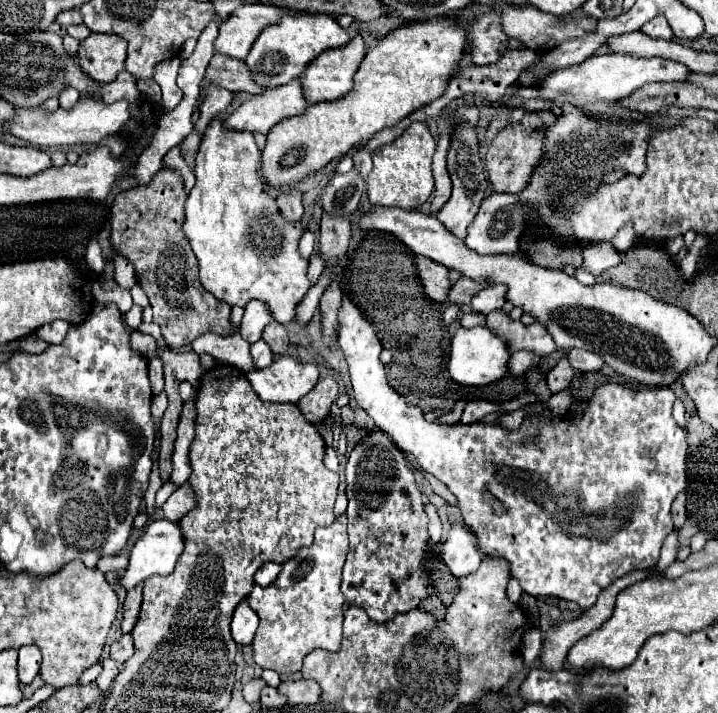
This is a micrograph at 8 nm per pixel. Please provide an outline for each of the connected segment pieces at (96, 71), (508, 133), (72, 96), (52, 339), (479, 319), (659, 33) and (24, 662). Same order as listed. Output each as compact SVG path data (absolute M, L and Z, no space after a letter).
M90 34L86 40L80 42L78 64L98 84L114 82L118 72L124 70L124 60L126 60L126 40L118 38L116 34Z
M526 114L518 124L506 126L502 132L498 132L498 136L488 146L488 156L486 156L488 182L492 184L494 192L520 192L520 190L524 190L534 166L538 164L538 160L542 156L544 130L546 130L546 126L534 114Z
M64 88L64 92L60 94L60 106L66 110L72 110L72 106L80 100L80 94L74 88Z
M54 320L42 328L38 328L38 336L50 344L60 344L68 332L70 324L68 322L62 322L62 320Z
M470 312L470 314L464 314L464 318L462 318L462 326L464 326L464 328L486 326L486 316L484 316L484 314L474 314L474 312Z
M662 14L656 16L654 20L646 22L646 24L642 26L642 32L648 34L650 38L664 38L664 40L670 40L670 38L674 36L670 24L666 22L666 16L662 16Z
M22 646L20 648L20 660L18 660L20 682L30 684L38 676L40 664L42 664L42 652L38 650L38 646Z

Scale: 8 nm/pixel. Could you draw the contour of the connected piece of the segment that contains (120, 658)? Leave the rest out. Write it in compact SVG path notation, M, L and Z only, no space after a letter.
M122 634L112 646L110 646L110 658L122 666L132 656L132 634Z

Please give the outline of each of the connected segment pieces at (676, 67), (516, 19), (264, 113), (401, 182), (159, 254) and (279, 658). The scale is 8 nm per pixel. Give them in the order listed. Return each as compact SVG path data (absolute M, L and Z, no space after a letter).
M600 54L590 56L578 66L570 66L566 70L556 70L540 82L540 96L546 100L558 98L558 94L574 94L580 100L620 100L630 96L634 90L652 84L652 82L686 82L690 70L680 62L670 62L662 58L630 58L622 54Z
M526 4L522 8L514 8L514 6L498 6L502 10L502 24L504 24L504 30L510 38L516 38L516 40L522 40L530 50L536 50L536 52L550 52L554 48L558 48L560 44L568 42L568 40L576 40L576 38L584 38L586 34L594 32L596 30L596 24L592 18L584 18L584 16L564 16L564 18L558 18L558 16L552 16L552 14L546 14L546 12L538 12L534 6Z
M300 80L288 82L284 86L266 88L264 92L246 100L234 114L230 114L224 124L230 130L248 130L248 132L262 132L268 130L286 118L300 116L308 108L308 100L304 98L304 88Z
M412 122L400 138L380 148L380 156L372 158L374 168L366 182L370 204L384 208L402 208L402 210L416 210L418 206L422 206L434 190L434 178L432 178L434 150L436 150L436 140L432 138L424 122Z
M160 170L148 186L120 192L112 204L112 244L128 262L134 264L138 284L146 292L150 306L154 310L154 324L162 328L162 336L170 348L182 348L206 332L214 332L220 336L240 334L240 330L234 328L230 322L232 308L226 302L212 296L210 292L206 292L204 286L200 284L198 258L194 256L192 246L186 234L182 232L184 204L186 192L182 186L182 176L176 170Z
M340 516L334 524L318 528L314 534L314 546L310 546L310 550L302 550L298 558L282 564L282 574L274 586L254 586L246 598L260 618L260 626L252 642L254 660L260 668L270 668L278 674L294 674L300 670L302 658L308 652L316 648L330 652L338 650L344 620L340 578L348 554L346 524L346 516Z

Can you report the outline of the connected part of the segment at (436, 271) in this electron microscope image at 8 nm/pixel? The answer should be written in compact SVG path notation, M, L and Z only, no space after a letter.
M416 256L416 268L418 268L418 276L420 276L420 282L424 286L426 296L432 298L434 302L444 302L446 294L450 290L446 266L436 264L424 256Z

